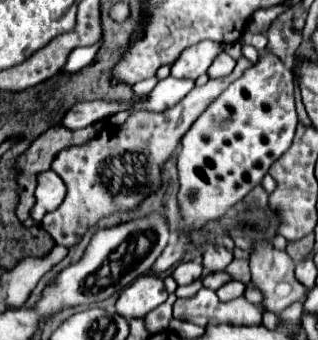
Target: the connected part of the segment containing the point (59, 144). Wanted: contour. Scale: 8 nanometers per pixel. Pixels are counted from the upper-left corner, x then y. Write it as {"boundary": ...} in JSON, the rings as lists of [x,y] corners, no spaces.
{"boundary":[[[94,123],[90,127],[70,131],[64,127],[52,127],[46,133],[42,133],[26,153],[20,155],[20,199],[16,205],[16,215],[20,221],[26,221],[30,217],[28,211],[32,211],[36,199],[36,175],[50,169],[52,159],[70,145],[82,145],[88,139],[92,139],[100,131],[102,123]]]}

